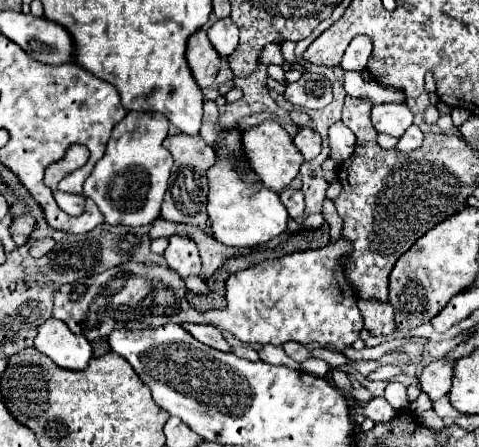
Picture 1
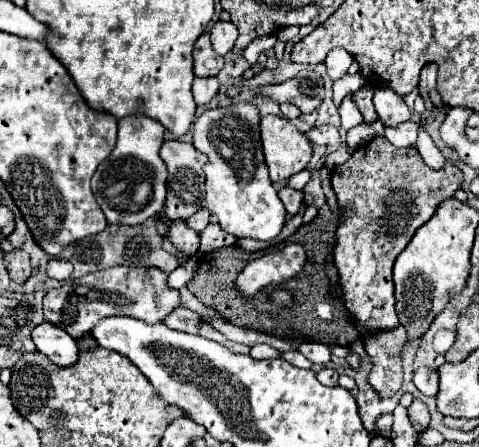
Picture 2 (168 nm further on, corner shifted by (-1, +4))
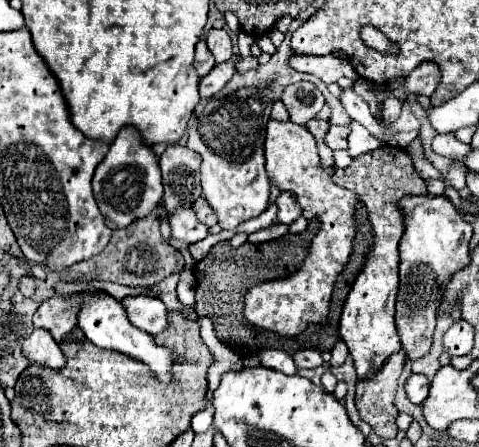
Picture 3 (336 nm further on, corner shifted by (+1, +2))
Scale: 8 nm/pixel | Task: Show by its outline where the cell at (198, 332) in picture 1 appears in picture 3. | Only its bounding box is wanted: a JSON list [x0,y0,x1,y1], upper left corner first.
[124,297,168,335]

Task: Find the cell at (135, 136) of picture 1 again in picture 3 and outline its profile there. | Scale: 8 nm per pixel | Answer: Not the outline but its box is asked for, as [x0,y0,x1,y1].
[92,125,162,229]

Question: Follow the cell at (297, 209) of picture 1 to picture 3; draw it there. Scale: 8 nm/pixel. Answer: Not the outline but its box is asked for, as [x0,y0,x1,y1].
[276,193,302,225]

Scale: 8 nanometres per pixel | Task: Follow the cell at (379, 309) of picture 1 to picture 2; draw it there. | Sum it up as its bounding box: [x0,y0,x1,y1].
[364,327,406,399]

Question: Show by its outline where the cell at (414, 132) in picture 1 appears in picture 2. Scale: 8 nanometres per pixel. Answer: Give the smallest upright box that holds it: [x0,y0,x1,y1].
[384,121,418,147]

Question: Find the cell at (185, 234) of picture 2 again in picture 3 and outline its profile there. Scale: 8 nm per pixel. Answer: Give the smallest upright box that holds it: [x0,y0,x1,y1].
[170,209,208,243]

